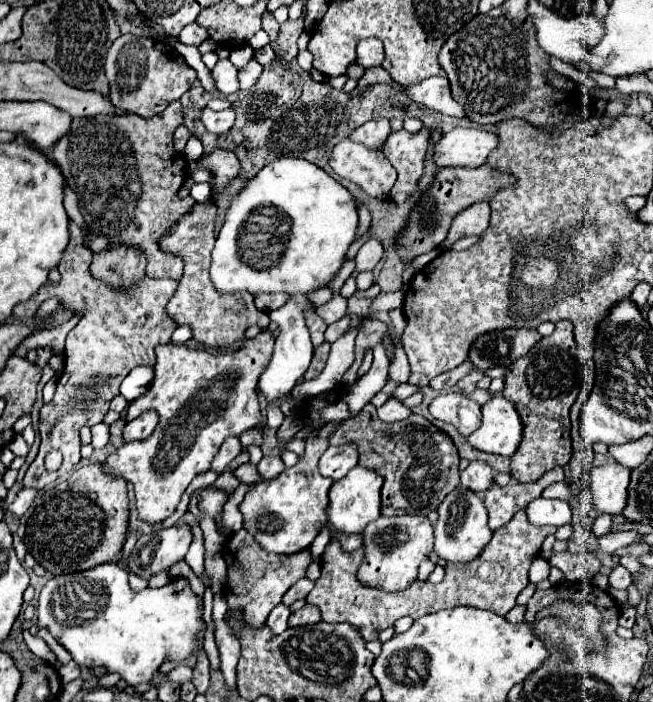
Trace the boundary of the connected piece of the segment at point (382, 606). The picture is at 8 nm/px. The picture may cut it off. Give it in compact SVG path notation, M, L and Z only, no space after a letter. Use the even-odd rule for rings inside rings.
M524 510L516 512L516 516L504 524L500 530L494 530L492 540L482 550L480 558L464 564L446 564L446 576L440 584L428 584L416 580L410 588L398 592L386 592L380 588L370 588L360 584L356 578L356 570L364 560L364 550L346 552L340 542L334 538L326 546L320 562L322 576L316 580L312 592L306 596L308 604L316 604L322 612L324 622L348 622L360 628L364 640L376 640L378 634L386 628L392 628L394 622L402 616L412 616L414 620L438 610L454 608L454 606L474 606L492 610L500 616L508 614L516 606L516 596L528 584L528 570L532 560L540 554L542 542L556 528L536 528L528 522Z

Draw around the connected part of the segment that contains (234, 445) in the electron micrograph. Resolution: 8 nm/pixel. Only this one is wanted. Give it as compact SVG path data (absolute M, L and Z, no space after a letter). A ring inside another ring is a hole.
M228 438L228 440L224 442L224 446L220 448L220 452L216 454L216 458L212 460L210 470L214 470L216 474L222 474L222 470L224 470L224 468L238 456L240 450L242 450L240 440L238 440L238 438Z

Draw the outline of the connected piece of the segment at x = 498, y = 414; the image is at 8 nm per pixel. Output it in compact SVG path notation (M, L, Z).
M496 396L482 406L482 424L476 432L470 434L468 442L484 452L496 452L512 456L524 432L516 406L504 396Z

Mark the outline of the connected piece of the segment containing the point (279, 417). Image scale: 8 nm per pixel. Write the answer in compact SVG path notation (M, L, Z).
M268 404L268 422L266 422L268 428L274 428L274 430L280 428L280 424L284 422L284 418L286 418L286 416L282 414L278 406L270 406L270 404Z

